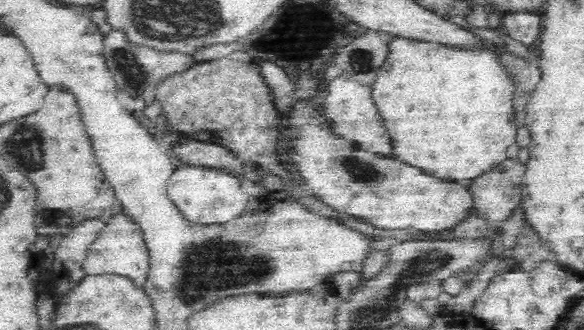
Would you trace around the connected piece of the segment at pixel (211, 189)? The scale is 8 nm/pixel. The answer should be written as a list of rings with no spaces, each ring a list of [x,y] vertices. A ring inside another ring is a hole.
[[[185,165],[175,168],[167,183],[169,198],[189,223],[227,224],[243,215],[249,196],[241,190],[241,177],[212,167]]]

